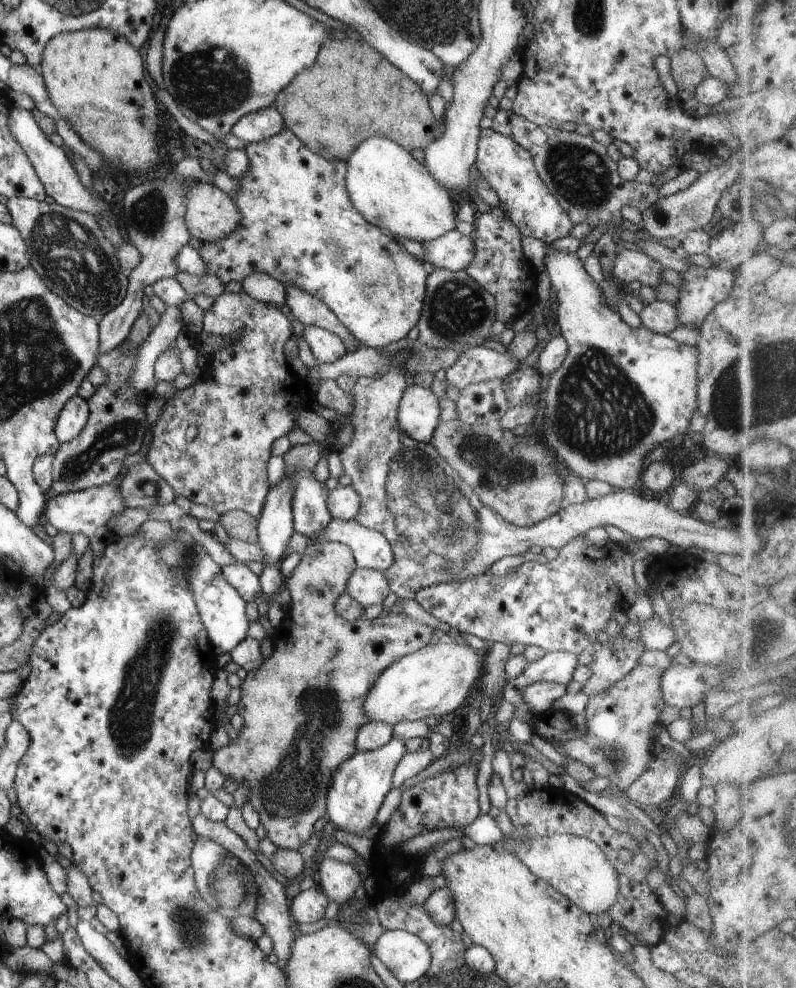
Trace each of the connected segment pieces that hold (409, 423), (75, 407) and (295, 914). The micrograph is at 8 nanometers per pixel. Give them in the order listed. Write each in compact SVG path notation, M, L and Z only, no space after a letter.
M409 382L399 404L399 427L414 440L430 443L441 423L438 402L440 400L432 389Z
M74 395L58 413L54 425L55 435L61 443L75 439L86 426L89 406L86 399Z
M311 887L306 891L299 892L289 901L289 911L291 918L296 923L316 922L320 918L325 918L324 913L328 906L329 899L321 888Z

